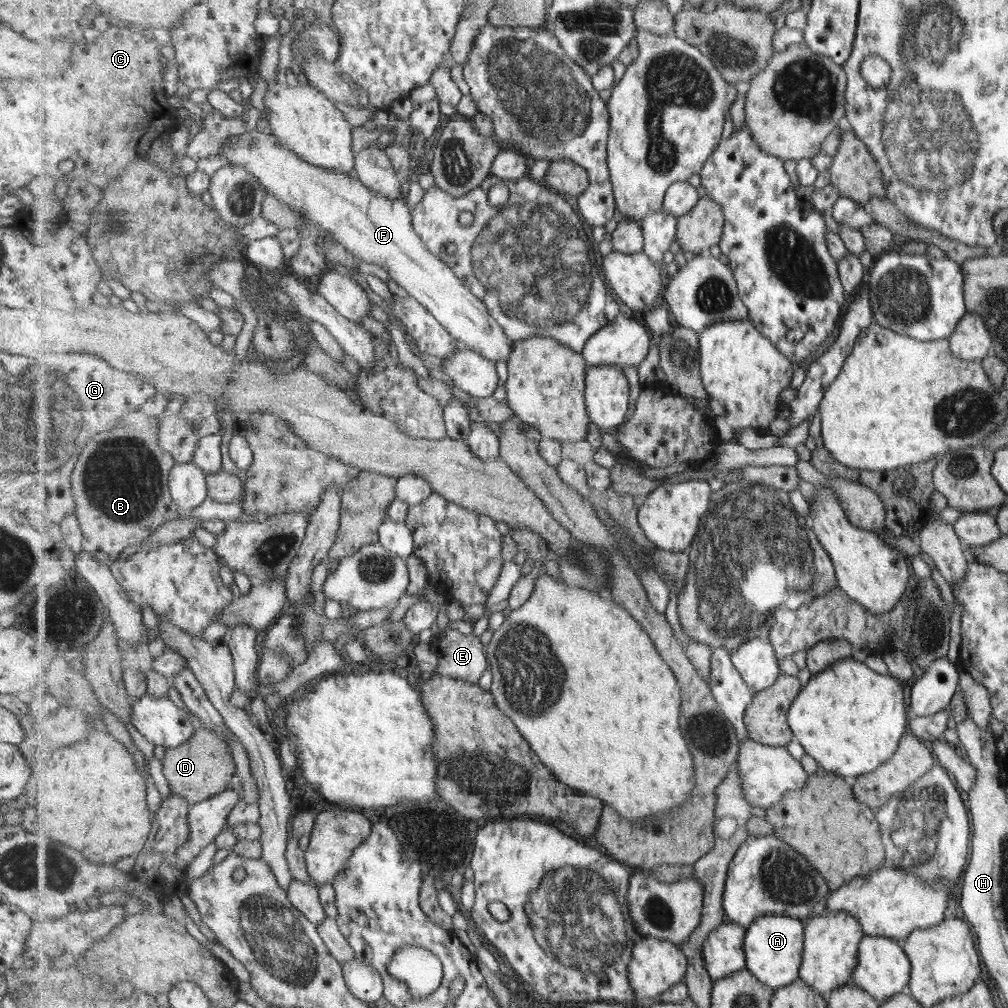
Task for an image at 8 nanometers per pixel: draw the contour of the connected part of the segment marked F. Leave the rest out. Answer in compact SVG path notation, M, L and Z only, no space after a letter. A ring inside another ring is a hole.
M269 131L247 132L231 140L231 144L222 145L220 157L226 158L229 164L238 169L251 173L268 194L274 194L290 210L310 218L325 230L328 230L339 243L341 243L351 254L360 259L363 266L368 263L379 265L389 274L389 277L397 282L409 296L421 301L441 321L449 333L456 338L461 345L481 354L486 360L493 363L509 362L515 343L505 333L504 326L488 311L488 305L475 296L469 287L456 272L441 257L435 256L425 246L420 234L414 227L412 210L403 203L402 199L389 199L380 192L371 190L357 175L326 169L301 158L291 149L286 149L277 142L277 138Z

